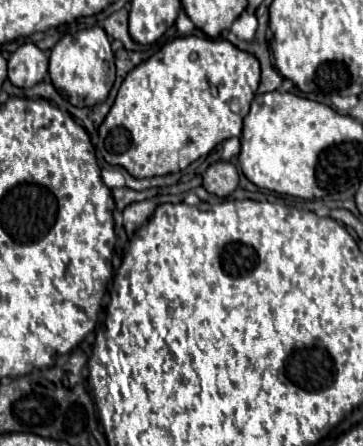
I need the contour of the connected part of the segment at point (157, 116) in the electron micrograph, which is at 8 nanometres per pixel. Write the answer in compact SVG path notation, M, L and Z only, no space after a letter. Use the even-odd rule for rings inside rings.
M179 37L179 39L173 39L169 41L167 45L163 45L155 55L151 55L147 61L143 61L141 65L137 65L123 81L123 85L119 87L119 93L117 93L117 99L111 107L111 111L107 113L105 121L101 123L99 127L99 153L103 155L103 159L109 163L109 165L119 165L123 169L129 171L129 175L137 177L137 179L143 179L143 177L157 177L157 175L169 175L169 173L177 173L177 171L183 171L187 169L193 161L197 161L201 155L207 155L217 143L225 141L227 137L239 137L241 135L241 127L243 127L243 117L247 115L249 111L249 103L253 101L255 97L255 91L257 91L257 85L259 85L259 63L253 55L245 53L245 51L239 51L235 45L231 45L229 41L213 41L213 39L201 39L201 37Z

